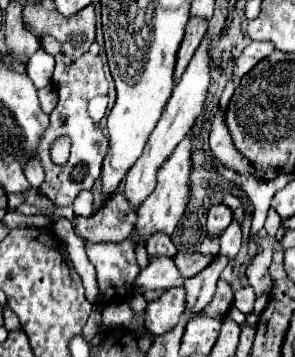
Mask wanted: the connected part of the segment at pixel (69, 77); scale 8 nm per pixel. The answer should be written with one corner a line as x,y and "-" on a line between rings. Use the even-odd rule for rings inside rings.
45,37
41,41
41,45
57,61
55,73
53,73
53,87
57,89
57,95
59,95
57,107
51,113
51,125
49,125
47,133
43,135
43,145
39,149
41,165
45,169
45,183
41,185
41,189
43,189
43,193
47,193
47,197
51,197
51,201
55,201
55,205
67,207
73,203
73,199
77,197
79,191
91,189
95,179
99,179
99,175
101,175
101,167
103,167
103,159
107,155
109,141
103,135
103,131
99,127
95,127
93,119
89,117
87,103
95,95
107,95
107,79
105,79
103,63
99,57
93,57
91,53
87,53
83,59
71,61
67,55
61,53
57,41
49,41
49,37
-
63,135
67,135
71,139
71,155
69,155
67,163
57,165
51,161
49,147
55,139
59,139

